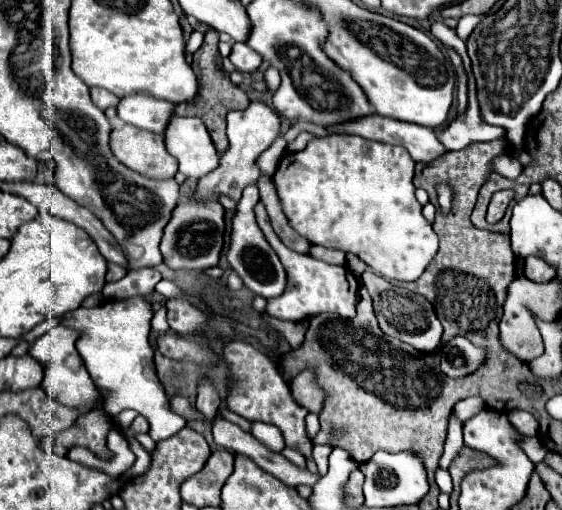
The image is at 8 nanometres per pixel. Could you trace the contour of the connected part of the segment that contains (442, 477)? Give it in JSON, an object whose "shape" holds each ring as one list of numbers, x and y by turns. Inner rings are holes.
{"shape":[[437,470,435,472,435,480,437,480,437,486,439,486,439,490,443,492,443,494,449,494,451,490,453,490,453,484,451,484,451,476,449,476,449,472,447,470]]}

